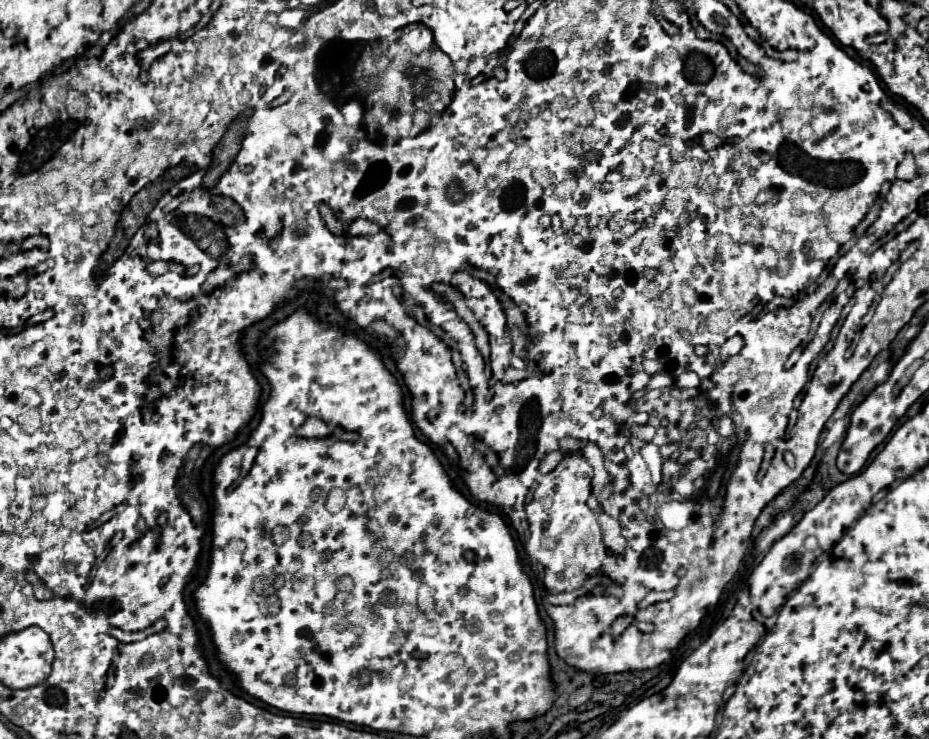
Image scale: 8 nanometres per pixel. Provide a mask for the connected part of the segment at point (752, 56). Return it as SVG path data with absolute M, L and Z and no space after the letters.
M745 35L745 39L741 39L741 37L735 37L733 45L739 49L739 53L741 53L741 55L745 55L749 61L757 63L759 67L761 67L761 61L763 61L763 57L767 57L767 55L763 53L763 49L761 49L759 45L755 45L755 41L753 41L753 43L751 43L751 39L747 41L747 35Z

